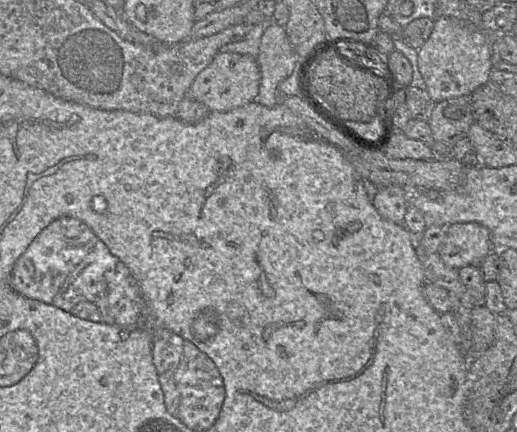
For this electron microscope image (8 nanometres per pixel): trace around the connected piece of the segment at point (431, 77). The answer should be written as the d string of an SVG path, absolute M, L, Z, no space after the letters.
M453 17L435 18L432 33L418 49L418 68L426 83L426 91L435 103L449 98L470 96L476 88L488 82L489 72L492 69L490 36L485 30L470 22Z

